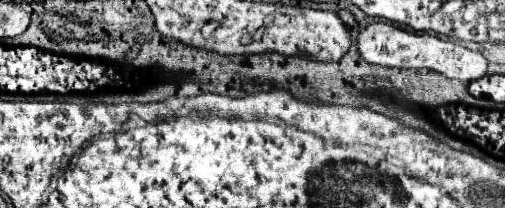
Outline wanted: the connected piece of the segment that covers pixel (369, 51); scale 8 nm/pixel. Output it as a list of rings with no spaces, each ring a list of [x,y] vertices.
[[[371,23],[359,33],[359,53],[367,63],[385,65],[385,67],[401,67],[401,69],[431,69],[439,71],[451,79],[459,81],[475,81],[487,73],[489,61],[481,55],[481,51],[473,51],[461,47],[453,41],[439,39],[429,33],[413,33],[405,31],[391,23]]]

